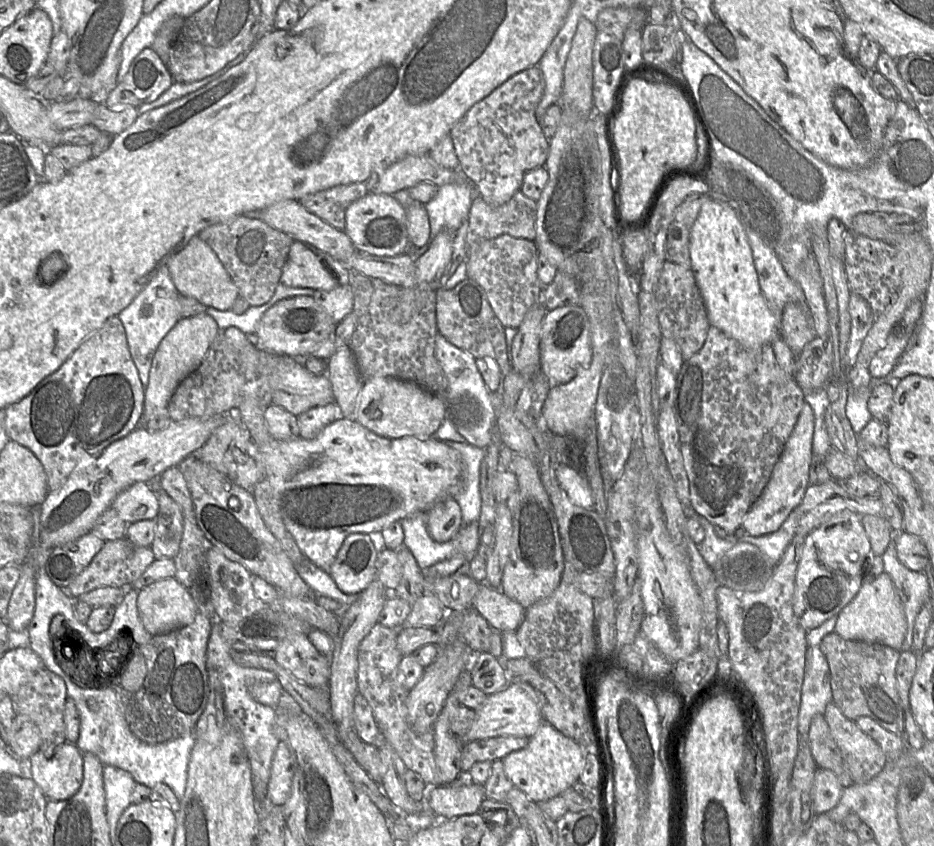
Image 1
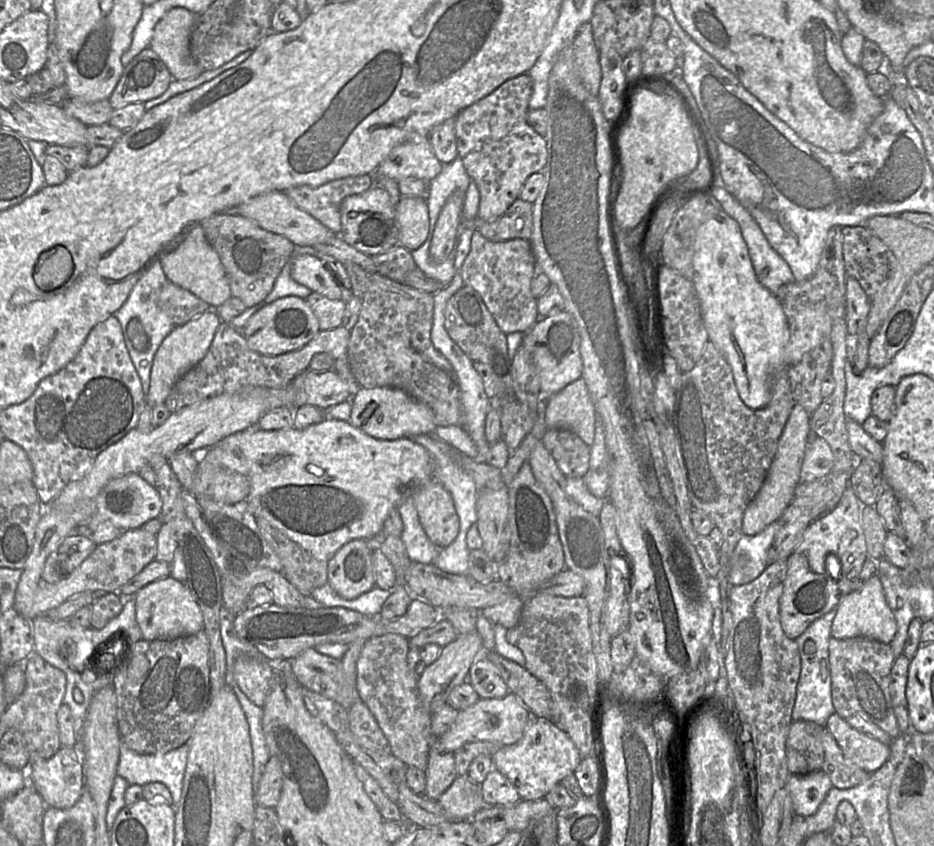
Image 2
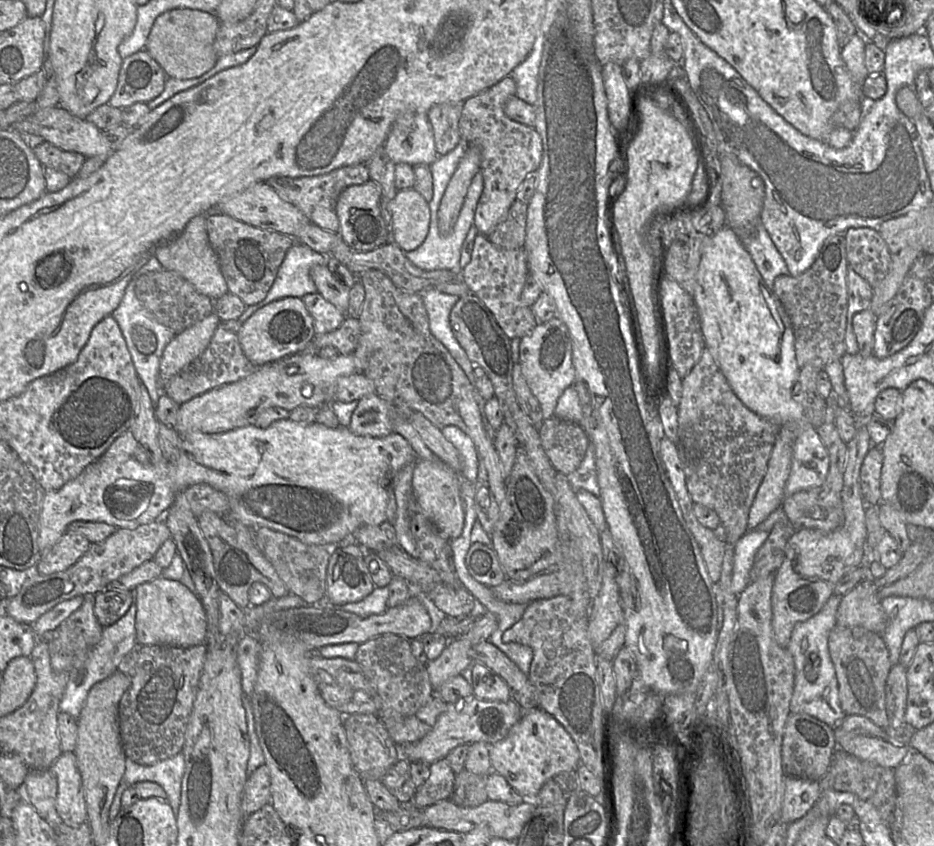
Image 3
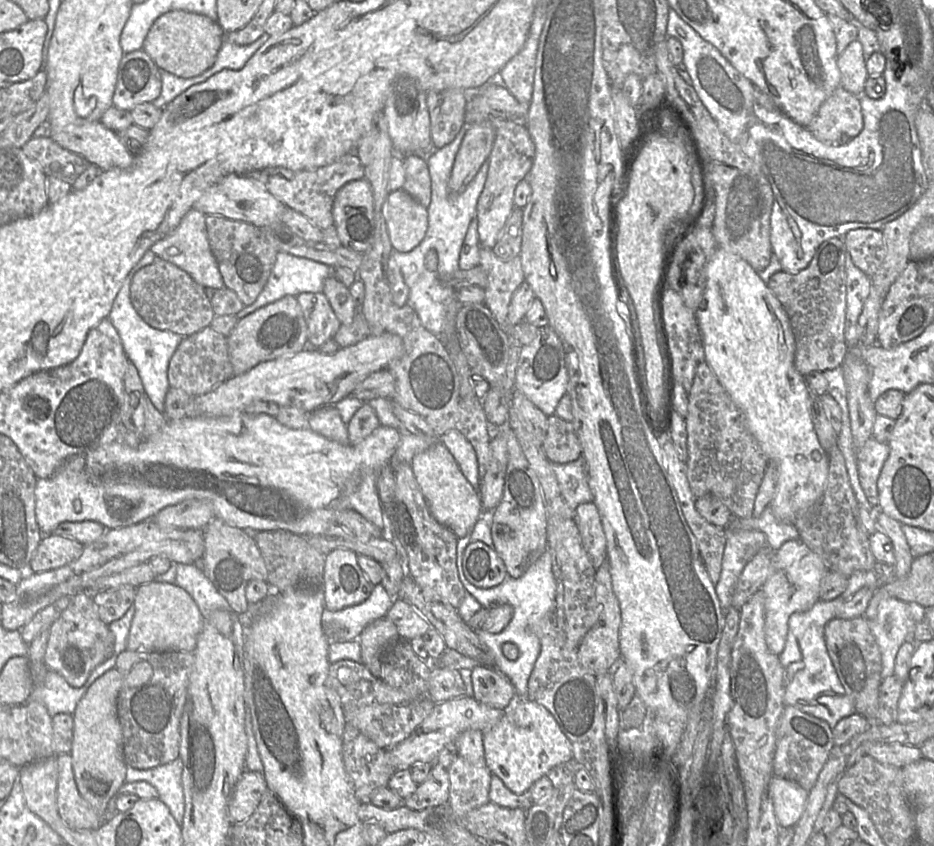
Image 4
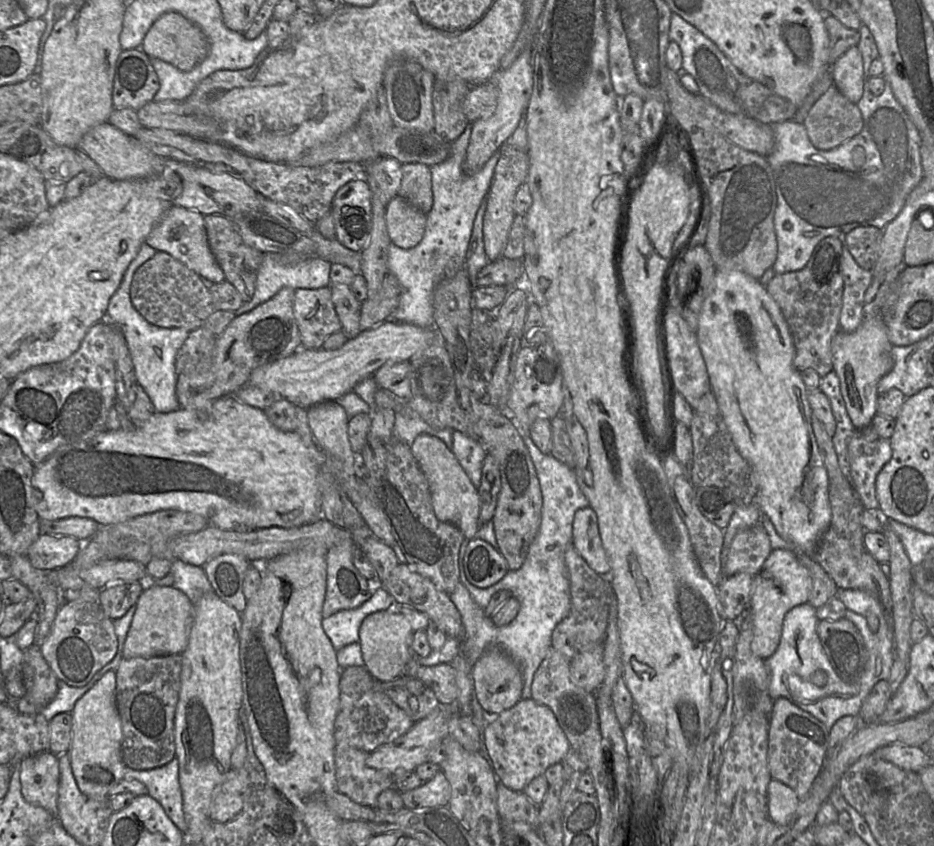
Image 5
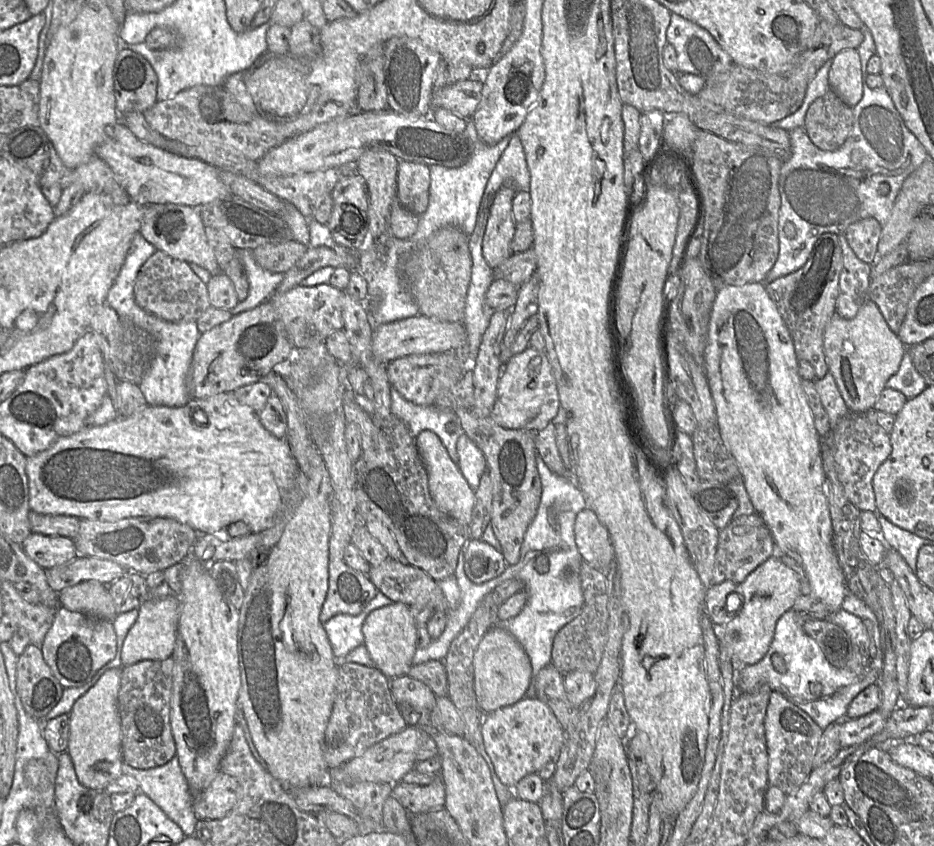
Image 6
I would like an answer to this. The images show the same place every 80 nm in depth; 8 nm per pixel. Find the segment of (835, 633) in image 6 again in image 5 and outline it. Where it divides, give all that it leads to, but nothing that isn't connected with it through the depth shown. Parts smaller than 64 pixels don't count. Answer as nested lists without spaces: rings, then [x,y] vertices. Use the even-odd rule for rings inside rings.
[[[845,618],[819,620],[816,631],[837,675],[848,684],[856,683],[867,661],[864,642],[856,626]]]

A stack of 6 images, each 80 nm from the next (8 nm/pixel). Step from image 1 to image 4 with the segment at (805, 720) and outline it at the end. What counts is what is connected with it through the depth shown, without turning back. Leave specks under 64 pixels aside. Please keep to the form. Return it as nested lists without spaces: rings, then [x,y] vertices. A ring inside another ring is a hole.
[[[841,597],[830,601],[818,600],[808,611],[793,613],[788,619],[784,650],[778,655],[784,668],[785,705],[827,722],[831,729],[842,718],[856,712],[853,699],[838,678],[824,639],[824,627],[837,616],[837,608],[842,602]]]

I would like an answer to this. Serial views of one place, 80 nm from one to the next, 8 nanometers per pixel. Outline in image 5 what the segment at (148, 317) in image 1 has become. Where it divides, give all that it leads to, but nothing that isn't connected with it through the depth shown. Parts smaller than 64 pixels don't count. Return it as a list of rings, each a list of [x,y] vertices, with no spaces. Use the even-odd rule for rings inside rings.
[[[146,242],[140,246],[136,257],[129,264],[118,289],[108,303],[106,320],[122,333],[134,366],[136,382],[149,397],[155,411],[169,413],[179,408],[176,398],[175,358],[190,332],[181,328],[161,328],[148,323],[134,308],[130,298],[130,286],[134,273],[156,252]]]

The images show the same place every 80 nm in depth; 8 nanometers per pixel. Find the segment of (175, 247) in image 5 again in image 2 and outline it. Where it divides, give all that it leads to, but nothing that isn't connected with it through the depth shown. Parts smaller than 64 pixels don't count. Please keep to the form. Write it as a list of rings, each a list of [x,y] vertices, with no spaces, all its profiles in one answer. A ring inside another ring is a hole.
[[[202,224],[194,225],[172,251],[159,259],[169,281],[217,308],[232,297],[230,284],[220,257],[208,242]]]

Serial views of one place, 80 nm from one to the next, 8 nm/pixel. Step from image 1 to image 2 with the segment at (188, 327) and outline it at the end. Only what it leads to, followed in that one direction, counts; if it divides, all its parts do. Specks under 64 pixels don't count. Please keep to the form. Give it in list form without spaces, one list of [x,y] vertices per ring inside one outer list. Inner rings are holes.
[[[209,310],[186,324],[175,327],[163,340],[151,369],[150,388],[146,395],[146,404],[149,407],[164,404],[176,382],[205,357],[221,322],[218,314]]]

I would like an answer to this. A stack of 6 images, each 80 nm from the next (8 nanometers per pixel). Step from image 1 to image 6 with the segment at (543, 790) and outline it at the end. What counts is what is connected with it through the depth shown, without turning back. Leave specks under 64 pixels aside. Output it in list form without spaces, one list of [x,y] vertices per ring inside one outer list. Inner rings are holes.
[[[523,697],[512,705],[485,713],[481,732],[496,774],[509,788],[514,788],[523,777],[537,773],[546,763],[555,760],[566,735],[550,707],[537,697]]]

